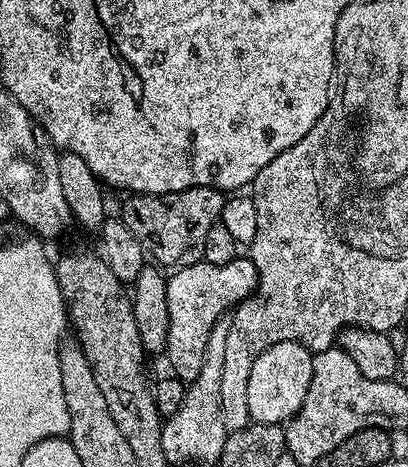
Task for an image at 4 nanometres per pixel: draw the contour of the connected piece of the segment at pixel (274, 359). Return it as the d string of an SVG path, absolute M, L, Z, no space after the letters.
M295 340L276 342L276 346L268 346L256 362L252 362L252 375L248 377L248 414L256 424L285 425L304 406L304 394L308 394L308 386L312 382L312 358L314 352L305 348Z

